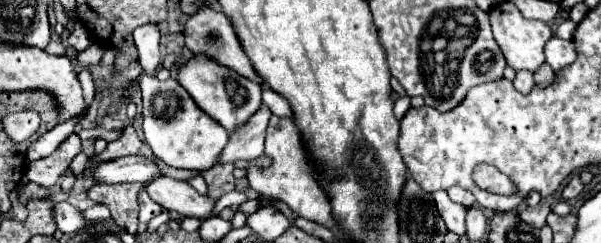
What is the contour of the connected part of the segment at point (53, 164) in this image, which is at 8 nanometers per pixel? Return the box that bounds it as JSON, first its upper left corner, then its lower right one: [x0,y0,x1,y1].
[26,134,80,186]

